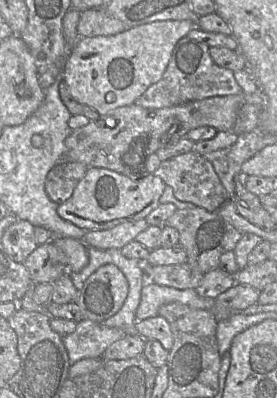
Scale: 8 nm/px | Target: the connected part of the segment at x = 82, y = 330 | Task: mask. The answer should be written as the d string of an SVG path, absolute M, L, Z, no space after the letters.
M84 319L72 334L63 338L70 365L85 358L102 358L110 345L126 335L122 329Z

